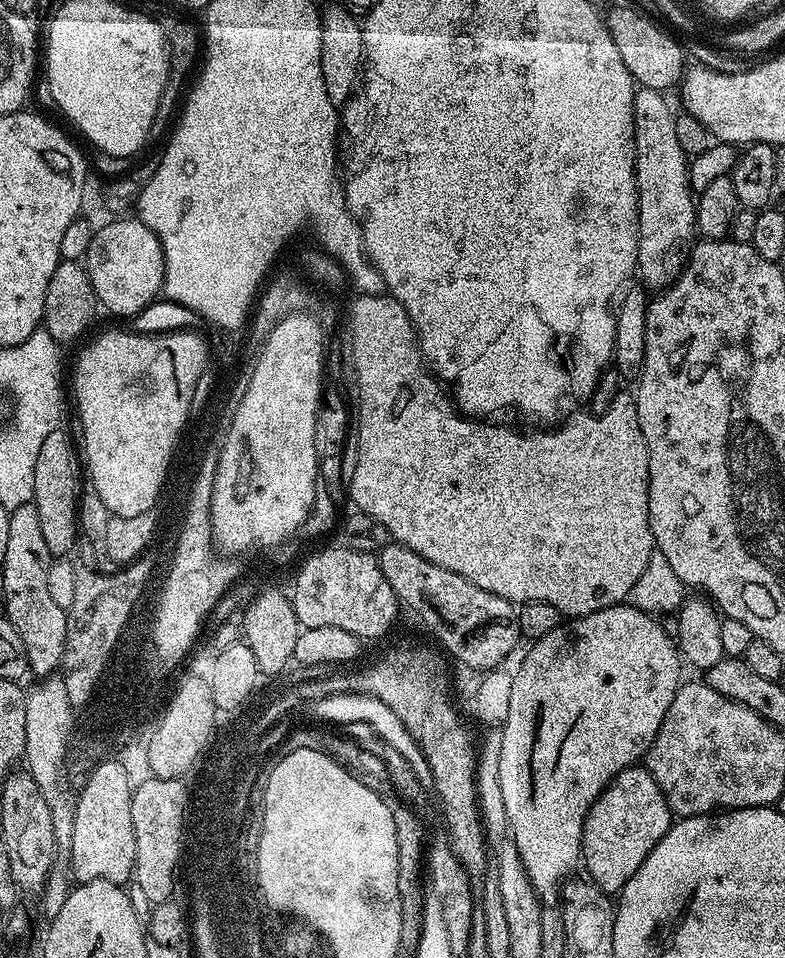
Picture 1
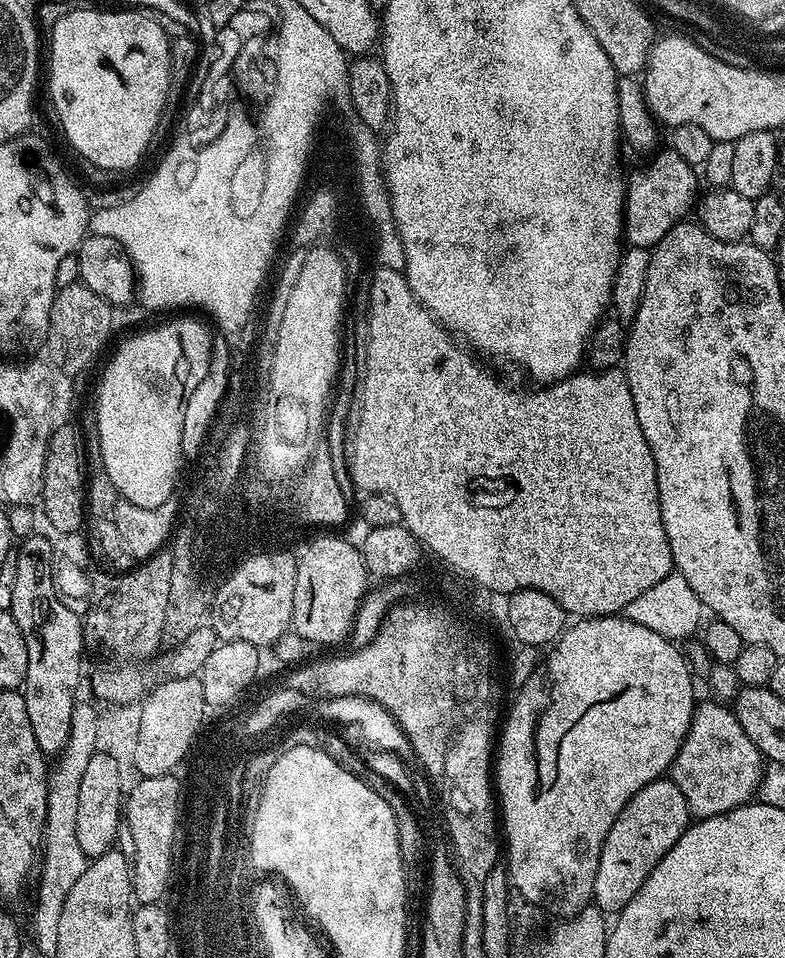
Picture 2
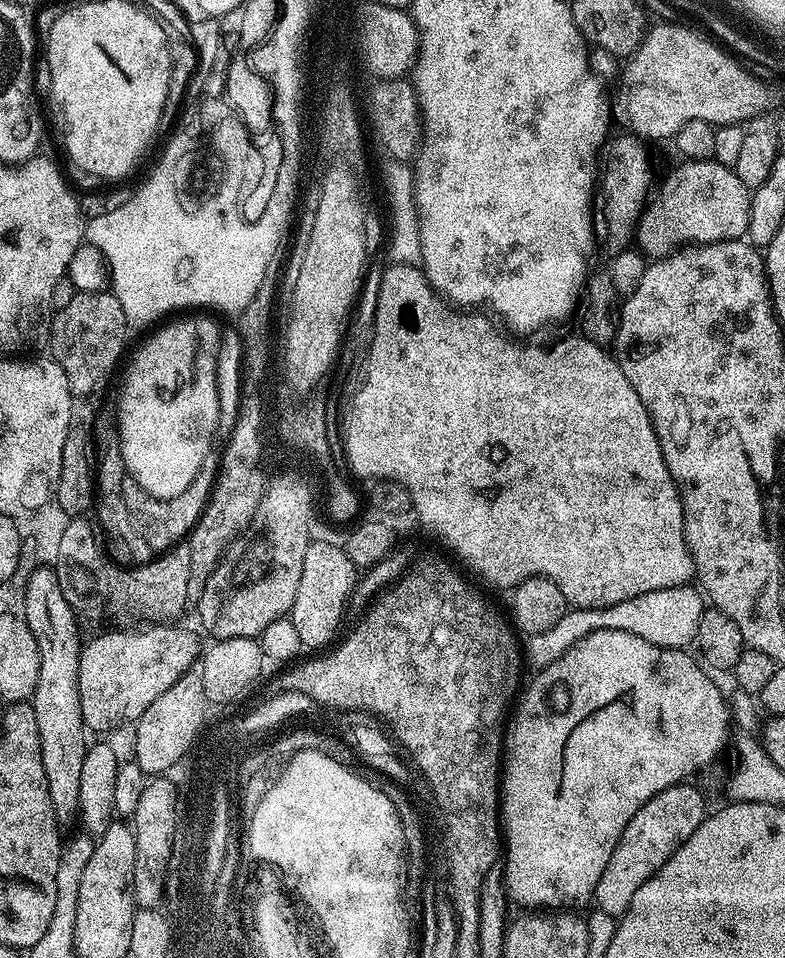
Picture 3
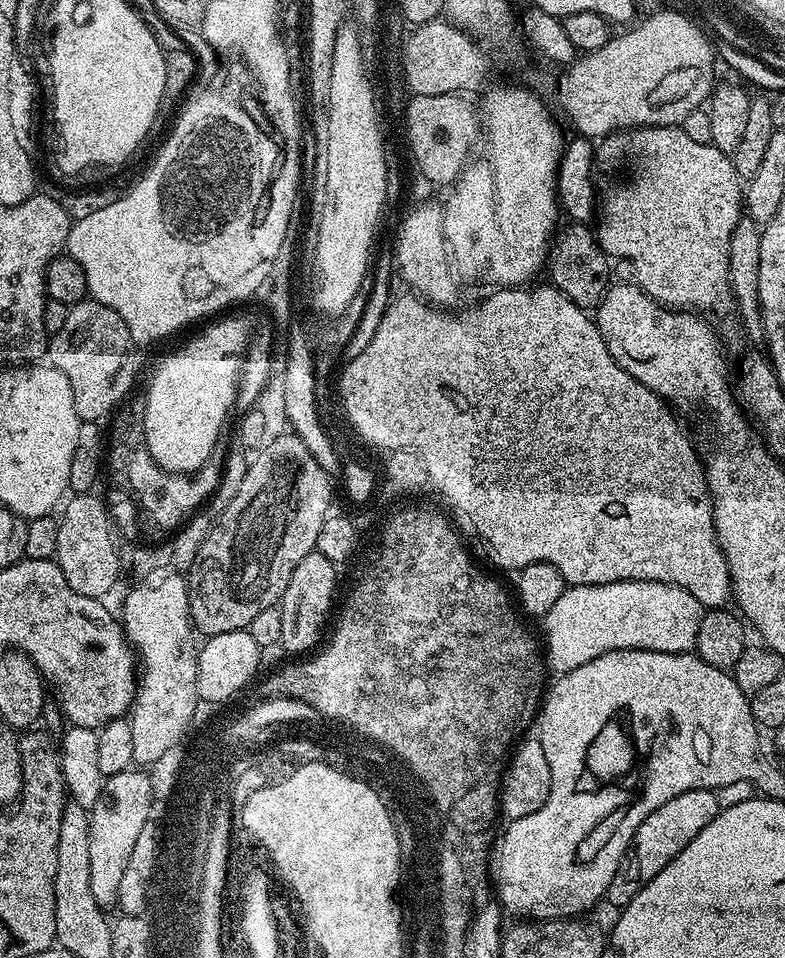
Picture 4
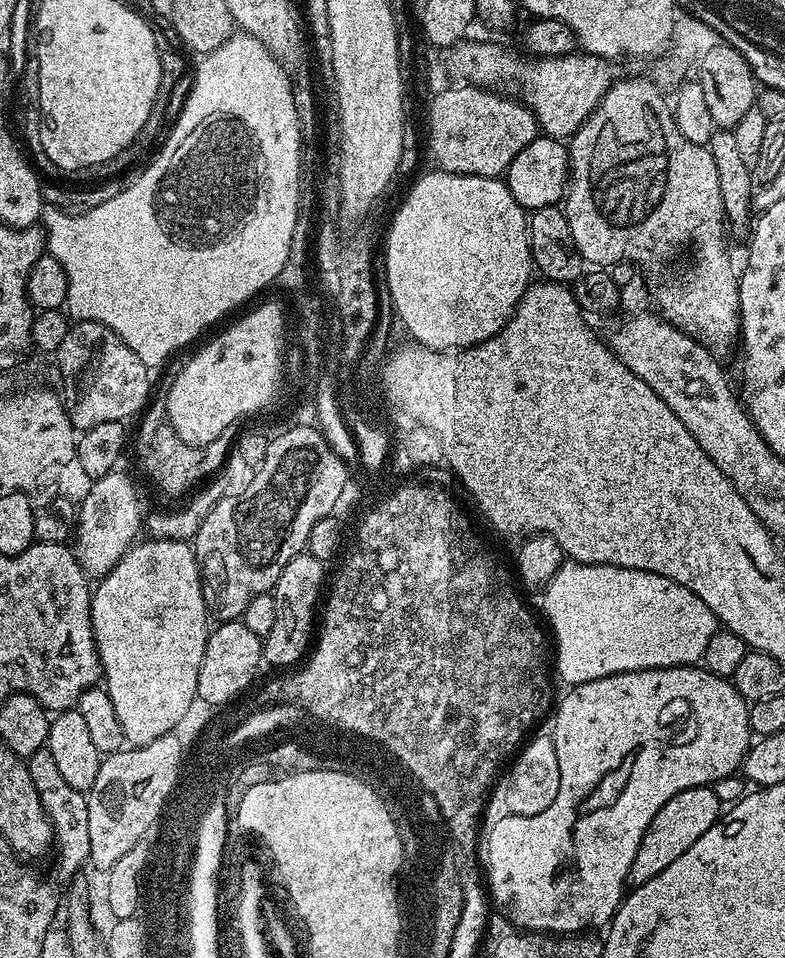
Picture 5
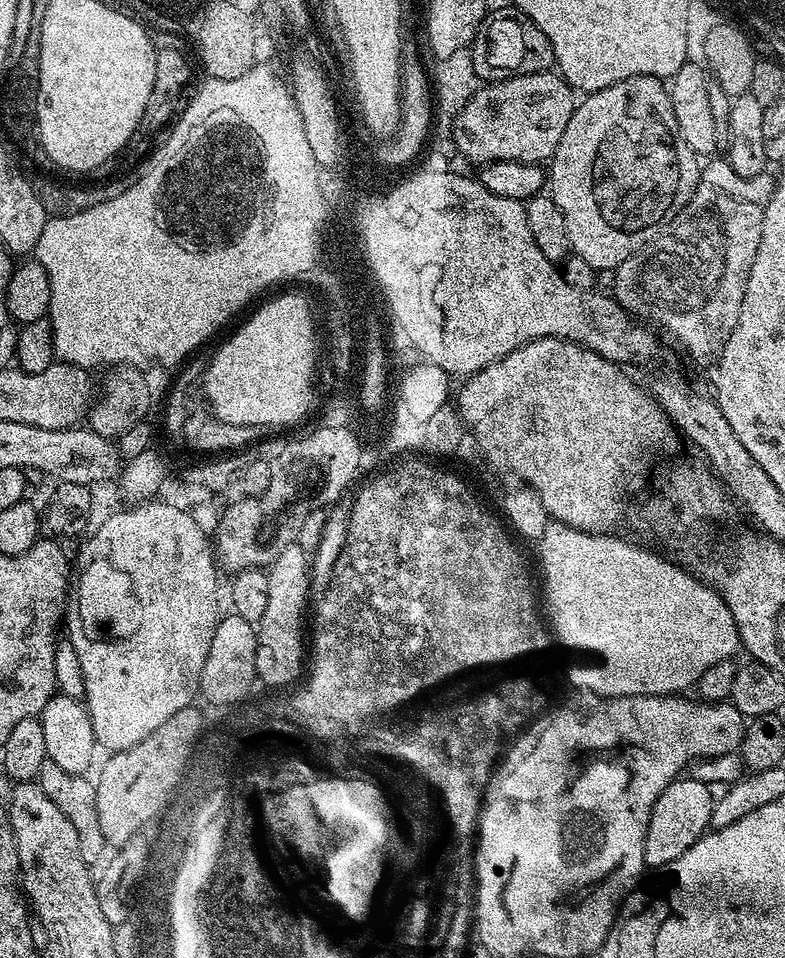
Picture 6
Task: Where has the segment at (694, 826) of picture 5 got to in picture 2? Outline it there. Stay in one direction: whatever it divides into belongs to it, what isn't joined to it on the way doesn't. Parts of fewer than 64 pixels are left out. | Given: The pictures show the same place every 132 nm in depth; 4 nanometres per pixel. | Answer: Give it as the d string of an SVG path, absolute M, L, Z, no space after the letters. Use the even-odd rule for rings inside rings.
M661 778L642 786L642 790L638 790L638 794L634 794L634 798L630 798L630 802L626 802L622 814L618 814L614 826L610 826L610 834L606 834L606 842L602 846L598 858L598 870L594 874L592 899L595 907L605 914L619 914L626 906L626 902L630 902L630 898L634 898L634 894L638 894L642 882L646 882L646 878L650 878L650 870L654 870L654 866L658 866L658 862L662 862L662 858L670 850L670 846L674 846L674 842L678 842L678 838L682 838L689 823L688 803L686 798L682 798L682 790L678 790L674 781L670 778Z

